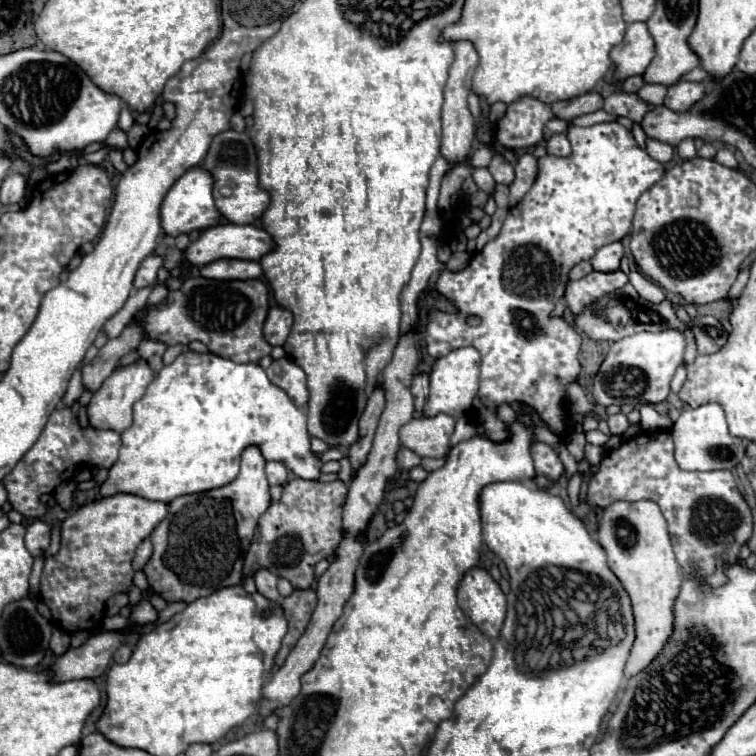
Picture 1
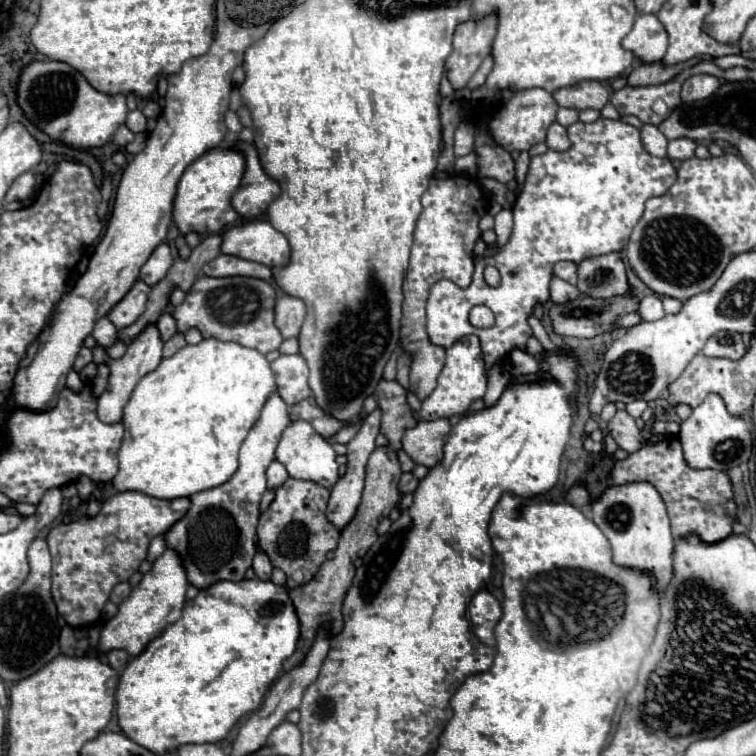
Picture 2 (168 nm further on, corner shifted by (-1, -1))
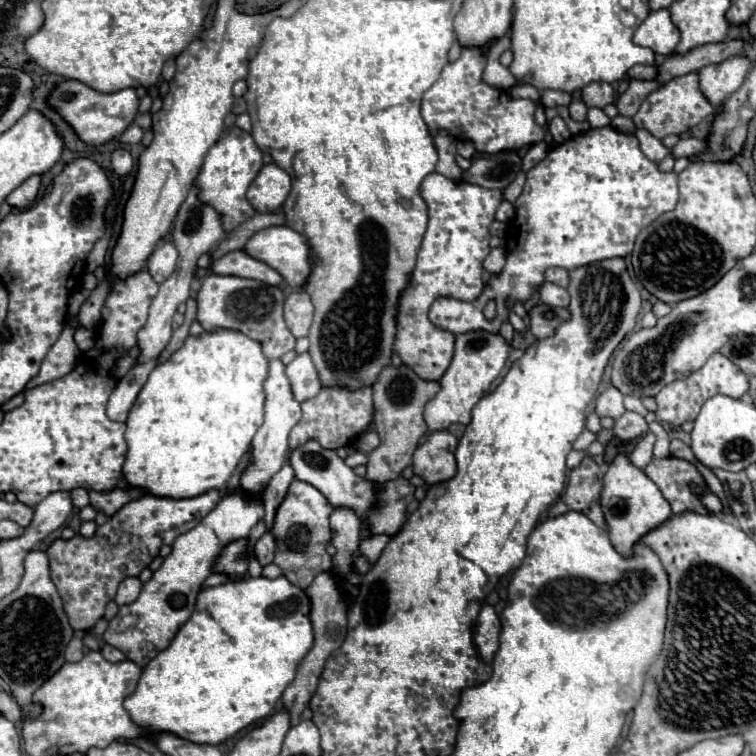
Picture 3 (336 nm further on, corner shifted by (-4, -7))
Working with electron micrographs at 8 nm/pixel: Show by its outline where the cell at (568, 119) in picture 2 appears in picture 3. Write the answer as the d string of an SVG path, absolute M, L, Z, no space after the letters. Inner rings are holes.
M574 91L574 93L572 93L572 103L570 103L568 109L570 109L570 117L572 117L574 121L584 121L584 119L586 119L588 107L582 103L580 91Z

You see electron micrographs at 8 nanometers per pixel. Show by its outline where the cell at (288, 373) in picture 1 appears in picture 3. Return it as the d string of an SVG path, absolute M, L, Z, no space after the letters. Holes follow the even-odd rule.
M308 353L298 355L290 365L286 365L286 375L288 375L290 385L292 385L292 395L300 403L316 397L322 389Z

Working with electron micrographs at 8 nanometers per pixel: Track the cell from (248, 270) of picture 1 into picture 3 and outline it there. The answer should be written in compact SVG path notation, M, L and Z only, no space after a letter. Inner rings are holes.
M232 251L232 253L226 253L224 257L216 259L210 265L210 273L214 273L214 275L240 275L240 277L256 279L256 281L262 281L268 285L278 285L282 281L278 271L274 271L272 267L268 267L262 261L248 257L244 251Z

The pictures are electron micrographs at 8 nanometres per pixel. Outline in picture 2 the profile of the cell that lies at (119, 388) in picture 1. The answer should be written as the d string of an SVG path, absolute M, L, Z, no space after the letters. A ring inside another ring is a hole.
M147 323L145 329L135 337L131 339L129 347L127 347L127 353L117 359L117 361L111 361L111 375L109 375L109 383L107 383L107 389L103 391L103 395L99 397L97 401L97 415L103 423L119 423L121 421L121 415L123 415L123 407L127 405L135 385L139 383L139 379L153 371L159 363L161 363L161 349L163 349L163 339L159 335L159 329L157 329L157 323Z

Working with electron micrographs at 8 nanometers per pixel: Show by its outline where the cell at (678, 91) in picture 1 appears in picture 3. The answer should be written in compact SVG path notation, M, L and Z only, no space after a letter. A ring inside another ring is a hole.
M732 57L718 65L708 65L700 69L700 91L712 105L720 105L730 97L746 79L750 61L746 57Z

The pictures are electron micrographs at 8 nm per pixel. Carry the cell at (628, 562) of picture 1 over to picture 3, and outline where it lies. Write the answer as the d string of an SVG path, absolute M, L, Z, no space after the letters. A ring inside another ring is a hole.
M618 455L610 463L604 475L604 489L600 503L610 541L614 549L620 551L620 555L632 555L632 547L644 535L648 535L648 531L654 531L656 527L660 527L660 523L666 523L672 517L670 503L662 497L656 483L648 479L642 469L634 467L626 455Z

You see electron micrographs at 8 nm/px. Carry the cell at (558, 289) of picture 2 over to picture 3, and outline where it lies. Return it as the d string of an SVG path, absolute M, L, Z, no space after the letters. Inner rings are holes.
M548 281L540 287L540 299L550 307L568 307L568 303L570 303L568 291L564 287L558 287Z

